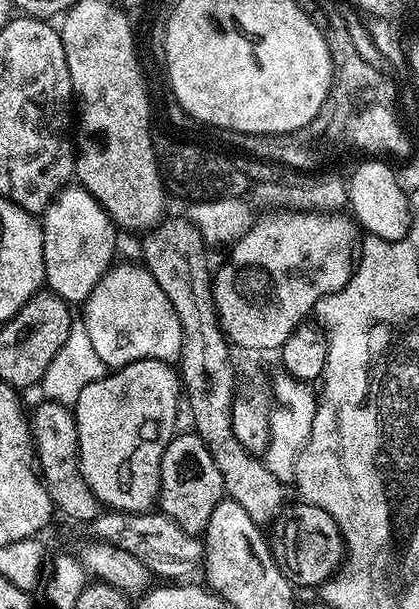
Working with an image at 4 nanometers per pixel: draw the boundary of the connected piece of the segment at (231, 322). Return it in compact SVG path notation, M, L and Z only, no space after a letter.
M291 210L266 215L269 216L265 219L256 218L249 231L230 248L231 263L214 272L213 290L219 326L228 340L236 348L274 352L297 328L304 326L303 318L314 312L319 298L340 291L347 284L357 255L357 224L354 218L342 219L339 213L309 213L302 218L303 223L299 223L300 216Z

